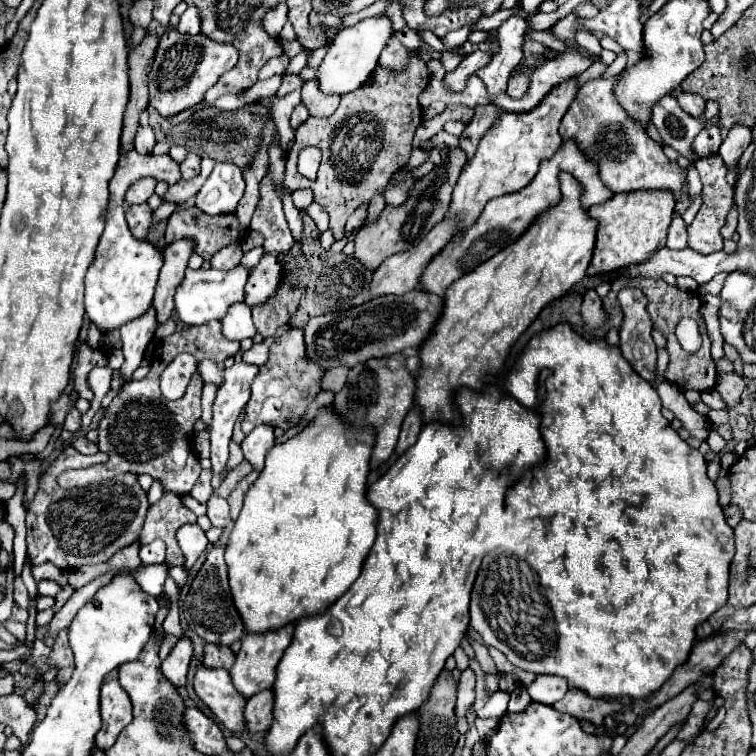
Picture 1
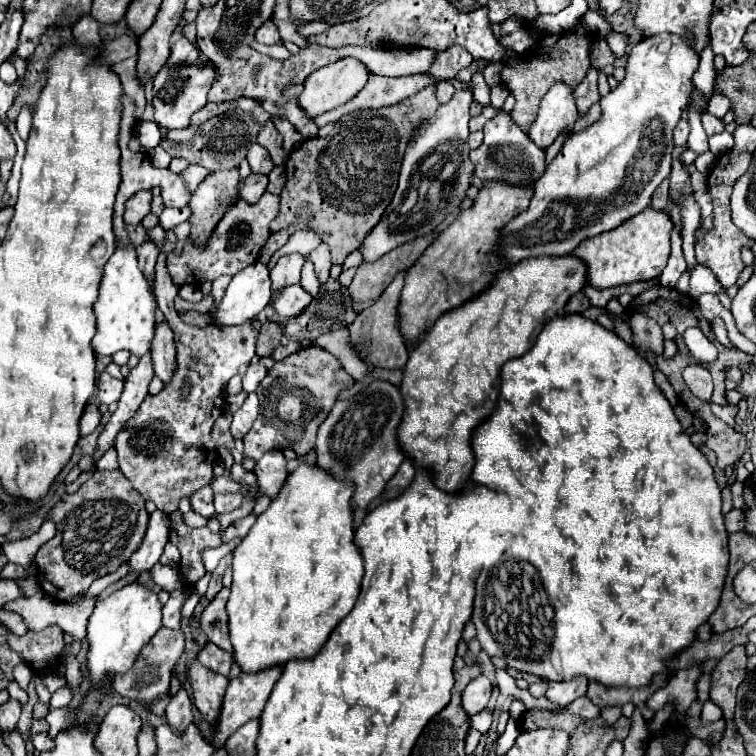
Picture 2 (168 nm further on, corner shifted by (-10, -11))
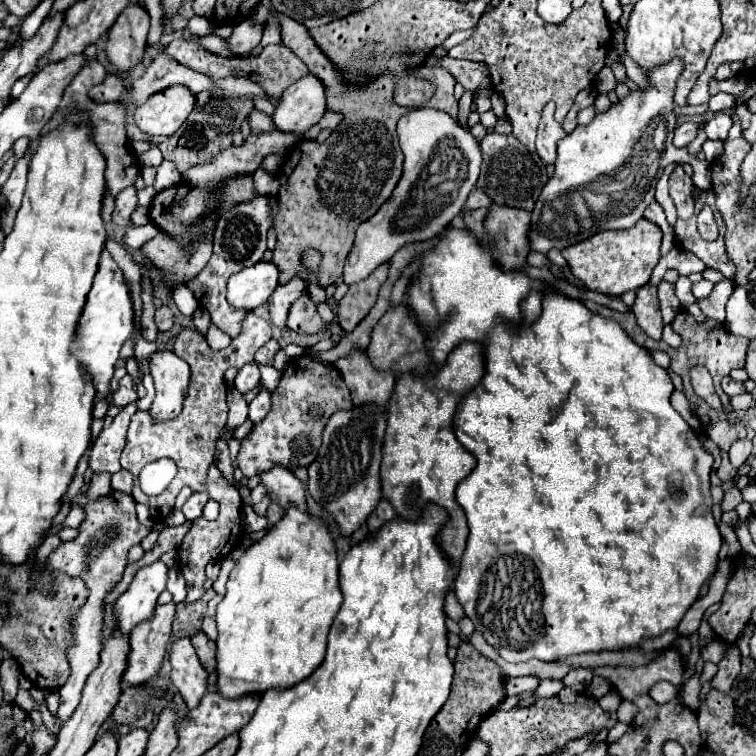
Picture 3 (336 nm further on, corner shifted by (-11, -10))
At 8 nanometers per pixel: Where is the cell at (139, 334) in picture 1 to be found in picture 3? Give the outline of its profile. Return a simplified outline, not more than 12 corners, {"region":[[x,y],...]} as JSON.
{"region":[[137,401],[95,439],[89,467],[95,473],[117,473]]}

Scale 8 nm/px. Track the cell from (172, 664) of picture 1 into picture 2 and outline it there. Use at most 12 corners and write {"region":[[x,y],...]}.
{"region":[[186,690],[170,698],[166,720],[182,734],[192,722],[192,702]]}

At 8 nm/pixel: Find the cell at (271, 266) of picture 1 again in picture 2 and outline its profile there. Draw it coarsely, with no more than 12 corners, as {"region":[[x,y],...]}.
{"region":[[288,286],[272,298],[282,318],[306,310],[312,296],[302,286]]}

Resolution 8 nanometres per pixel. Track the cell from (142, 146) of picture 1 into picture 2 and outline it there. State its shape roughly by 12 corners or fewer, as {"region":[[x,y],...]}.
{"region":[[138,122],[136,138],[152,150],[162,134],[156,122]]}

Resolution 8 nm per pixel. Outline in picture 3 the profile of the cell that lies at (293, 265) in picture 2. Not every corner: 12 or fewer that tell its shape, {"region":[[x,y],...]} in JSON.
{"region":[[301,277],[279,285],[269,299],[273,325],[285,329],[291,303],[307,293]]}

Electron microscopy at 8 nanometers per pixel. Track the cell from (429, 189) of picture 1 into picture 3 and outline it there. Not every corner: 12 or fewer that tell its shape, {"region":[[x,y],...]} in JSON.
{"region":[[389,263],[349,285],[337,319],[345,333],[375,305]]}

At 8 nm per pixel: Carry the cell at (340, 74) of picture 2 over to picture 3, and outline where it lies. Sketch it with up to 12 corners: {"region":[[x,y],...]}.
{"region":[[307,73],[275,109],[279,131],[303,135],[327,111],[327,89]]}

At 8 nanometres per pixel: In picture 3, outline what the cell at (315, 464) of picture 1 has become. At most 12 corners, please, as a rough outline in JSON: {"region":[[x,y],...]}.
{"region":[[289,503],[217,605],[219,693],[303,681],[341,603],[329,525]]}

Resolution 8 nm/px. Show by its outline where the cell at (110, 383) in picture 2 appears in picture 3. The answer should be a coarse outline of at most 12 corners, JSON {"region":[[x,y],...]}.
{"region":[[129,375],[119,381],[119,389],[111,395],[111,403],[121,407],[121,399],[137,399]]}

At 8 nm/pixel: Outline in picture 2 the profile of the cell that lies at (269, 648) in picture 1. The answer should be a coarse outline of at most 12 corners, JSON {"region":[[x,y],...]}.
{"region":[[282,668],[230,680],[212,736],[216,750],[262,714]]}

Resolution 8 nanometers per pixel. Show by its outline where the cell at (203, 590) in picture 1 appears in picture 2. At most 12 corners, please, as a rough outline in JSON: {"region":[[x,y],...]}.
{"region":[[222,588],[202,612],[202,630],[232,652],[226,620],[230,590]]}

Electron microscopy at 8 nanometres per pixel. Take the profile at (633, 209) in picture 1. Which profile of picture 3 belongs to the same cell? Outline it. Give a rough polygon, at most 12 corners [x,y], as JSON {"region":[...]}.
{"region":[[647,219],[567,247],[587,289],[619,297],[649,281],[663,231]]}

